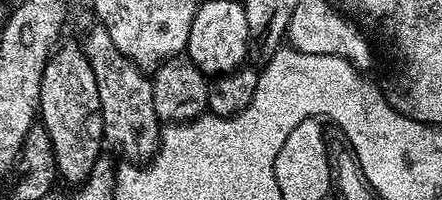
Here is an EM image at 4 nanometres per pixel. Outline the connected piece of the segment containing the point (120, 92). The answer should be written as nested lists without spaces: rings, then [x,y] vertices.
[[[98,25],[81,40],[81,46],[89,65],[93,65],[93,77],[97,77],[99,108],[103,118],[103,133],[127,161],[149,161],[159,149],[161,120],[157,109],[153,109],[153,89],[150,78],[140,71],[138,65],[121,49],[113,45],[113,40],[105,28]]]

